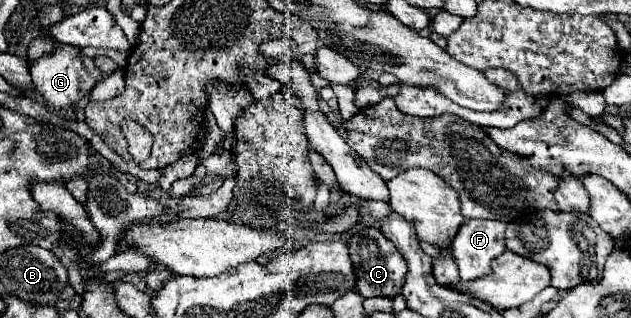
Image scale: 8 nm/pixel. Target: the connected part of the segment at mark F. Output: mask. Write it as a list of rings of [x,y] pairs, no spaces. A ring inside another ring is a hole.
[[[466,220],[462,224],[462,228],[458,230],[452,242],[452,254],[460,270],[460,282],[470,282],[480,276],[488,276],[488,272],[492,270],[490,268],[492,258],[500,256],[506,250],[504,230],[506,230],[506,224],[500,220]]]

